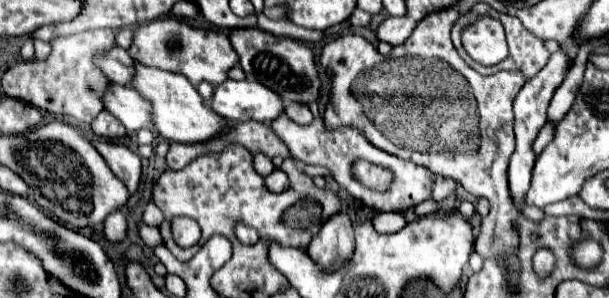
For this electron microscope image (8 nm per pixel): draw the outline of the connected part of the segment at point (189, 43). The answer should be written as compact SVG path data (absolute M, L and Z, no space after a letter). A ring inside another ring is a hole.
M155 19L153 23L143 23L133 29L133 45L129 47L129 55L137 59L137 63L147 67L157 67L171 73L185 75L191 85L199 85L201 81L209 81L219 85L227 79L227 71L237 65L237 53L227 35L219 31L195 29L177 19ZM177 41L177 47L169 47Z

